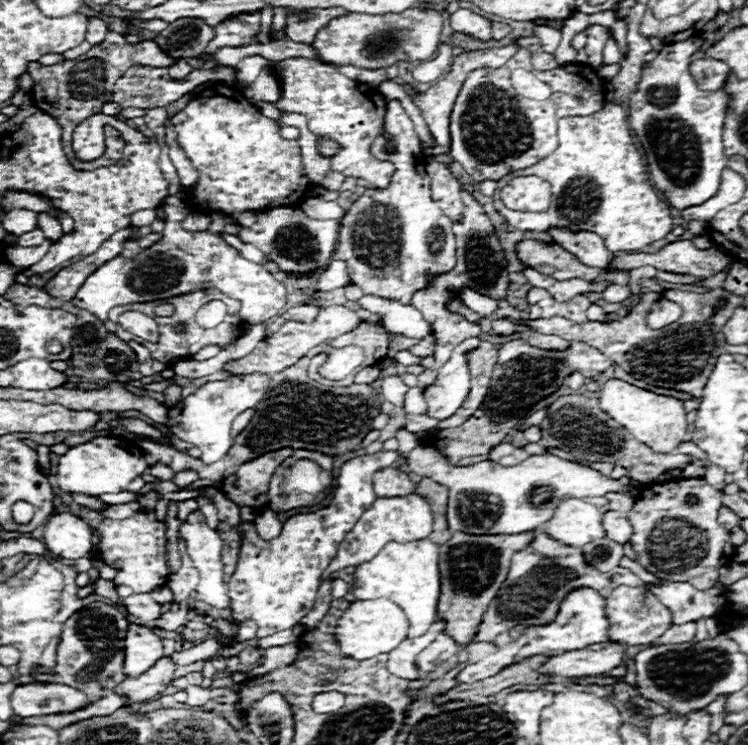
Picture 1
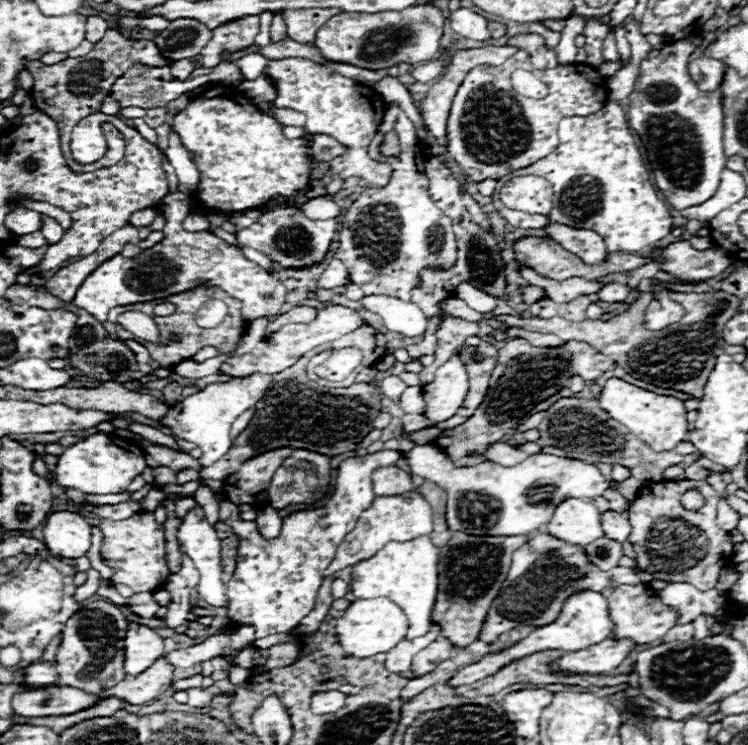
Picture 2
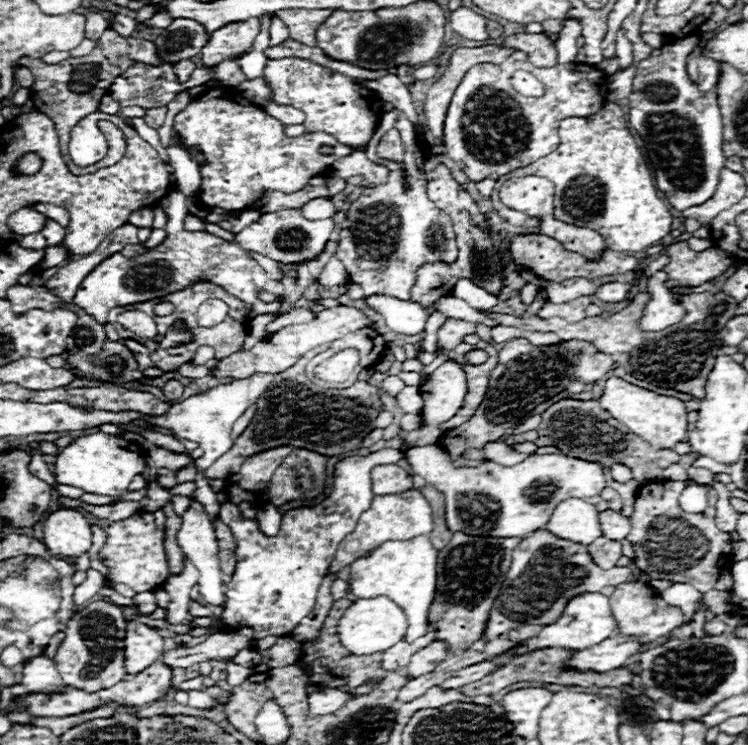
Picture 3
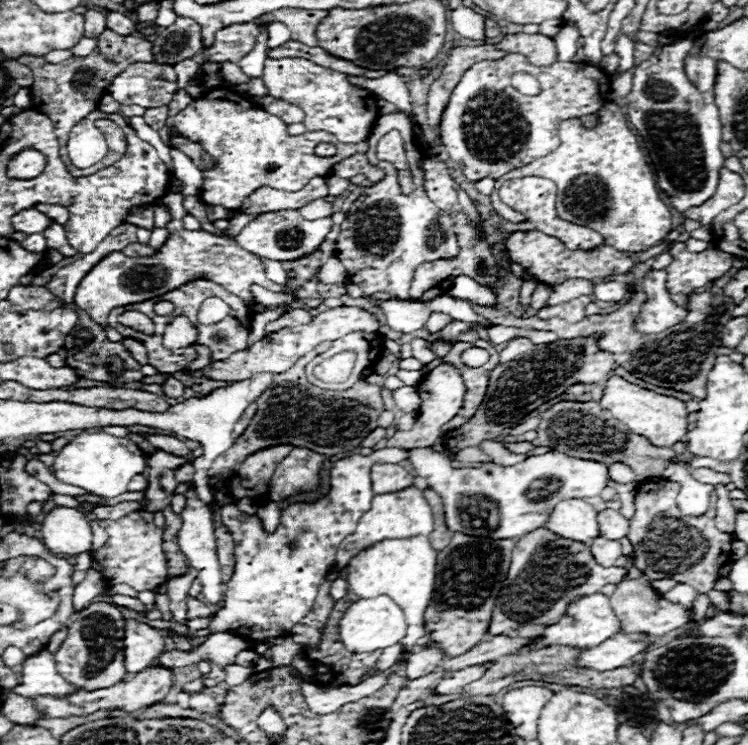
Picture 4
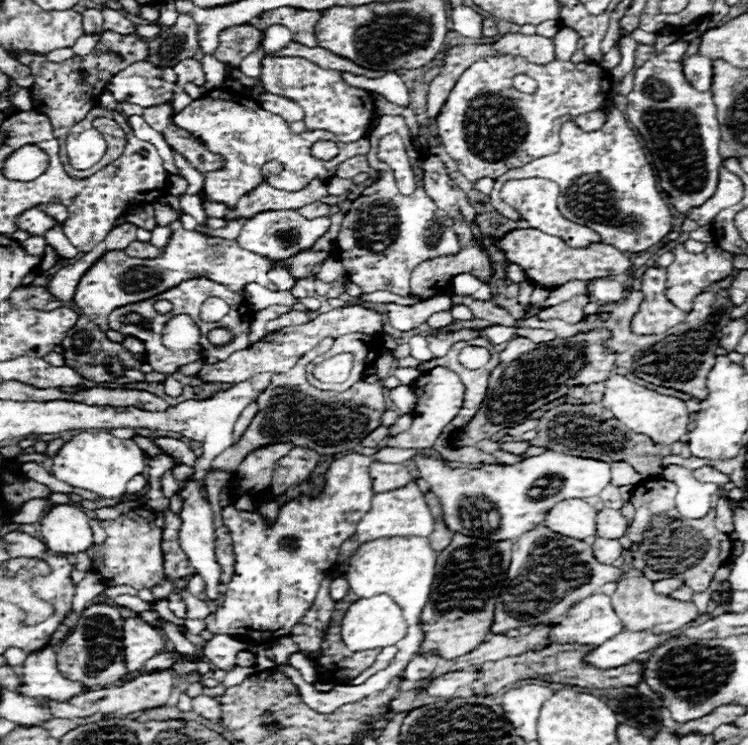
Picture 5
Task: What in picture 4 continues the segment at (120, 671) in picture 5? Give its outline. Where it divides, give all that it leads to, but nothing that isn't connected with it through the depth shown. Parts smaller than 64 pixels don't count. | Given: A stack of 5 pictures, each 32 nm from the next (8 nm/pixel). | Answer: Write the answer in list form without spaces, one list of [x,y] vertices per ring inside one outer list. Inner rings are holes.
[[[96,602],[78,612],[78,618],[68,626],[68,636],[56,652],[56,666],[68,682],[84,690],[100,690],[122,682],[126,676],[124,668],[124,618],[120,610],[106,602]]]

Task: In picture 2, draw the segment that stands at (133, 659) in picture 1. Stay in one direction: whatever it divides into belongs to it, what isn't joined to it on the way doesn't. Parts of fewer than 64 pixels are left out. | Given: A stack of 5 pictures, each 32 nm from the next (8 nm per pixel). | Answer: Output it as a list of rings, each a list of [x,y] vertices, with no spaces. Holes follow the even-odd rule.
[[[130,622],[124,638],[124,672],[130,676],[136,676],[144,672],[148,666],[152,666],[158,658],[164,656],[164,642],[162,638],[148,626]]]

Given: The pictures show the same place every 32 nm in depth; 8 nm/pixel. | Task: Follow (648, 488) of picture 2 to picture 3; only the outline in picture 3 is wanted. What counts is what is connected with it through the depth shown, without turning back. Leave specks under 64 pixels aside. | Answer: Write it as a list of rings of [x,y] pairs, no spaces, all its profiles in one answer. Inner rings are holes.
[[[648,482],[644,484],[638,494],[636,494],[636,502],[634,502],[634,514],[630,518],[632,530],[628,534],[628,540],[634,544],[634,564],[636,568],[640,568],[644,574],[650,576],[650,580],[672,580],[672,582],[688,582],[692,584],[696,590],[700,592],[708,592],[714,588],[720,570],[728,564],[730,554],[732,554],[732,546],[730,546],[730,534],[722,532],[716,528],[714,518],[716,518],[716,508],[714,502],[702,512],[702,514],[684,514],[680,512],[678,506],[678,494],[680,494],[680,482]]]

